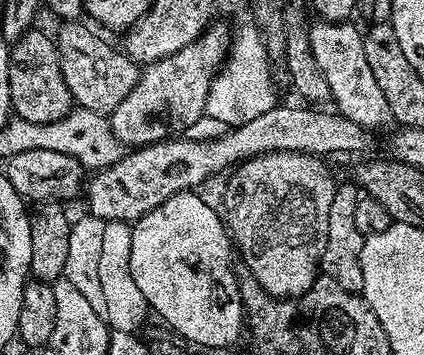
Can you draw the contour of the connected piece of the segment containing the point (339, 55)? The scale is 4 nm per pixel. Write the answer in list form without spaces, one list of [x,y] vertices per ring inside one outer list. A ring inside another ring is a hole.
[[[316,21],[308,28],[310,46],[319,69],[326,75],[331,102],[335,110],[350,121],[365,129],[384,127],[393,122],[390,113],[390,101],[382,93],[370,64],[366,62],[366,49],[361,28],[356,28],[352,21],[330,23]]]

